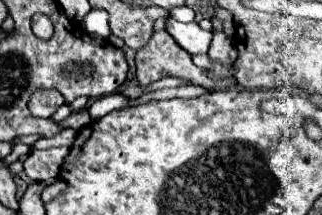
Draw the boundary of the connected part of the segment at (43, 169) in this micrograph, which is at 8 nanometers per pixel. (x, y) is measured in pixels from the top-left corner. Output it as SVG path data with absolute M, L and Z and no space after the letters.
M55 147L55 149L34 150L25 159L25 173L27 177L34 181L49 181L53 179L59 169L63 159L67 157L69 147Z

